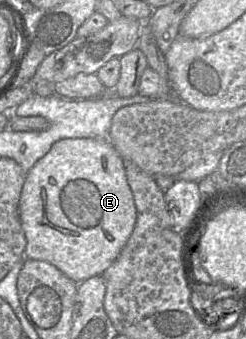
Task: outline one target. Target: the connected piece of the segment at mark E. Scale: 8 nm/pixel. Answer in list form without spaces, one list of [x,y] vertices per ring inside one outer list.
[[[64,138],[25,173],[19,199],[19,219],[26,238],[24,259],[46,261],[81,283],[102,273],[115,261],[129,239],[137,219],[125,160],[107,139]]]

